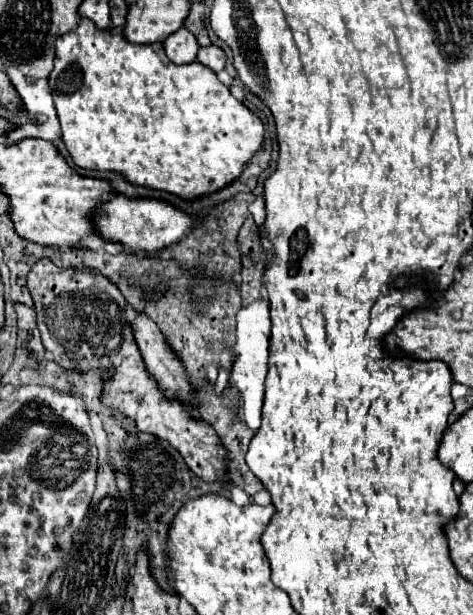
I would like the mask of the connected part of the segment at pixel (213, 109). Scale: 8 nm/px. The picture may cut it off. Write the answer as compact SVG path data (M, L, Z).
M81 20L73 32L57 38L49 90L61 122L63 142L75 166L119 172L133 186L147 186L171 192L183 200L197 200L237 180L251 158L263 150L263 122L231 96L213 70L199 62L177 66L169 62L159 42L131 44L121 34L111 36L107 30L97 30L89 20Z

